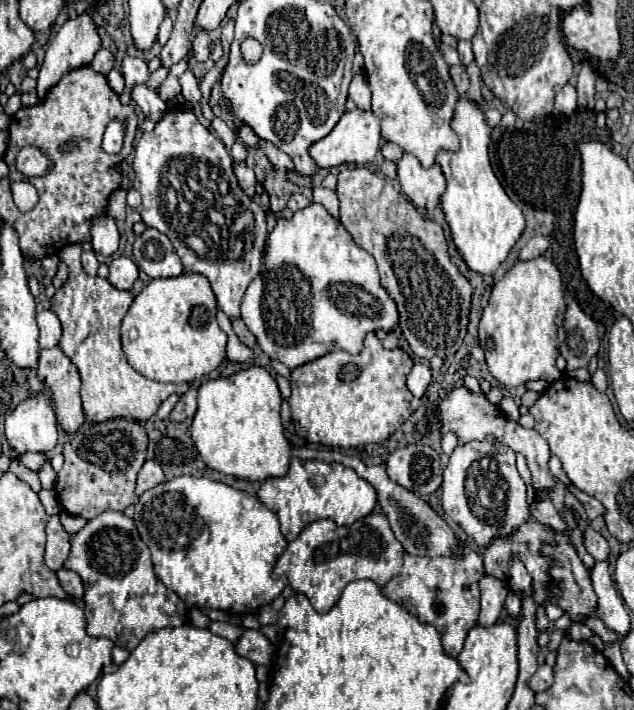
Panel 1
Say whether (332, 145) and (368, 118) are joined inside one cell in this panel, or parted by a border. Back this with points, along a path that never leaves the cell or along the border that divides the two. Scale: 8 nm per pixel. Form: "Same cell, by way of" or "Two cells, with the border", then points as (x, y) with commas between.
Same cell, by way of (350, 131)

